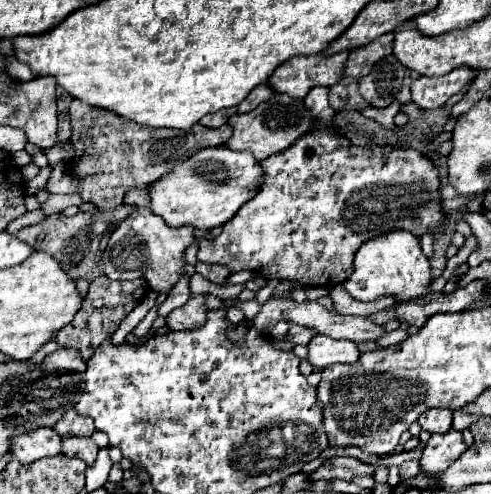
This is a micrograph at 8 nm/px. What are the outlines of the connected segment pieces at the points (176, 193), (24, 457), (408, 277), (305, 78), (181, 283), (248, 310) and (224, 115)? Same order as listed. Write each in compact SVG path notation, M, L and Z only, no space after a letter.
M218 146L218 148L204 148L200 152L196 152L194 156L190 156L188 160L184 160L182 164L176 164L176 168L166 174L164 178L160 178L158 182L154 182L152 186L148 186L150 190L150 198L152 198L152 212L162 216L170 226L184 226L184 224L192 224L198 230L210 230L216 226L226 224L244 202L248 202L262 184L262 166L260 162L250 154L250 150L244 152L234 152L226 146Z
M38 428L32 434L18 434L18 438L10 438L10 452L22 462L30 464L46 456L60 454L62 438L54 428Z
M396 230L360 246L354 258L354 274L346 280L344 288L352 298L362 302L372 302L380 296L394 296L400 304L426 296L430 292L432 280L430 260L422 254L418 238L406 230Z
M348 50L332 56L310 54L294 56L270 76L268 84L280 92L290 94L292 98L304 98L314 86L334 86L344 76L344 66L348 60Z
M184 276L182 280L178 280L178 286L174 286L174 288L168 292L166 302L158 308L158 316L168 316L170 310L182 306L188 298L190 298L190 294L188 294L188 276Z
M236 300L234 306L244 313L247 320L252 320L260 310L260 304L256 300L250 300L249 302Z
M226 108L226 110L220 110L220 112L214 112L214 114L206 114L200 124L202 126L208 126L208 128L220 128L228 122L228 118L236 114L236 108Z

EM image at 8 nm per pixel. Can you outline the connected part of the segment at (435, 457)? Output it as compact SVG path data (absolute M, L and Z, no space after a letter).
M450 430L448 434L432 434L420 458L420 472L436 478L450 466L450 462L456 462L466 448L468 446L462 440L462 432L458 430Z

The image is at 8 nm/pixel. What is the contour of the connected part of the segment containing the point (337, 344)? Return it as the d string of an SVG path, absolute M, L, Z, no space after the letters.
M322 334L314 336L308 344L308 362L316 368L326 368L332 364L350 364L360 358L360 350L350 340L334 340Z

